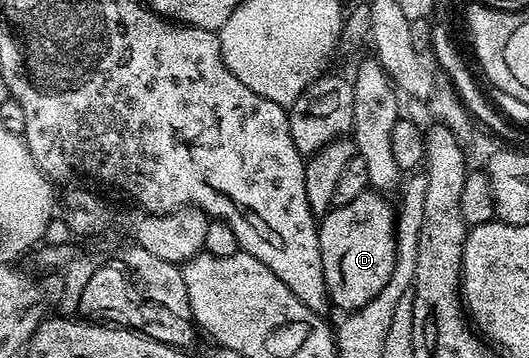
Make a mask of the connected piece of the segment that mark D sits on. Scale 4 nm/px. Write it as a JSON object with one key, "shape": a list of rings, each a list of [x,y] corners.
{"shape":[[[362,192],[353,202],[332,207],[318,221],[321,266],[325,266],[325,282],[330,303],[353,313],[373,301],[389,281],[395,262],[396,205],[391,205],[382,192]]]}

